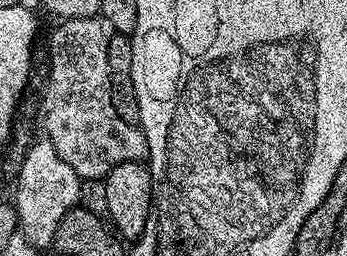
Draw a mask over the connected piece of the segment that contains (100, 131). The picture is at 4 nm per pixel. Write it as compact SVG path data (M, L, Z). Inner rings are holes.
M94 16L89 17L73 17L64 19L57 23L55 29L51 32L51 65L47 68L47 85L43 88L43 97L39 100L39 122L38 127L43 127L42 135L53 146L53 150L57 150L57 154L61 154L61 158L65 158L65 162L69 162L69 166L73 166L73 170L79 176L80 181L85 180L103 180L113 170L113 166L121 166L121 162L143 162L147 160L147 139L143 133L143 129L138 124L126 124L119 117L117 110L113 106L113 98L111 97L111 75L109 74L109 62L107 61L107 42L109 39L108 29L105 27L102 19Z

